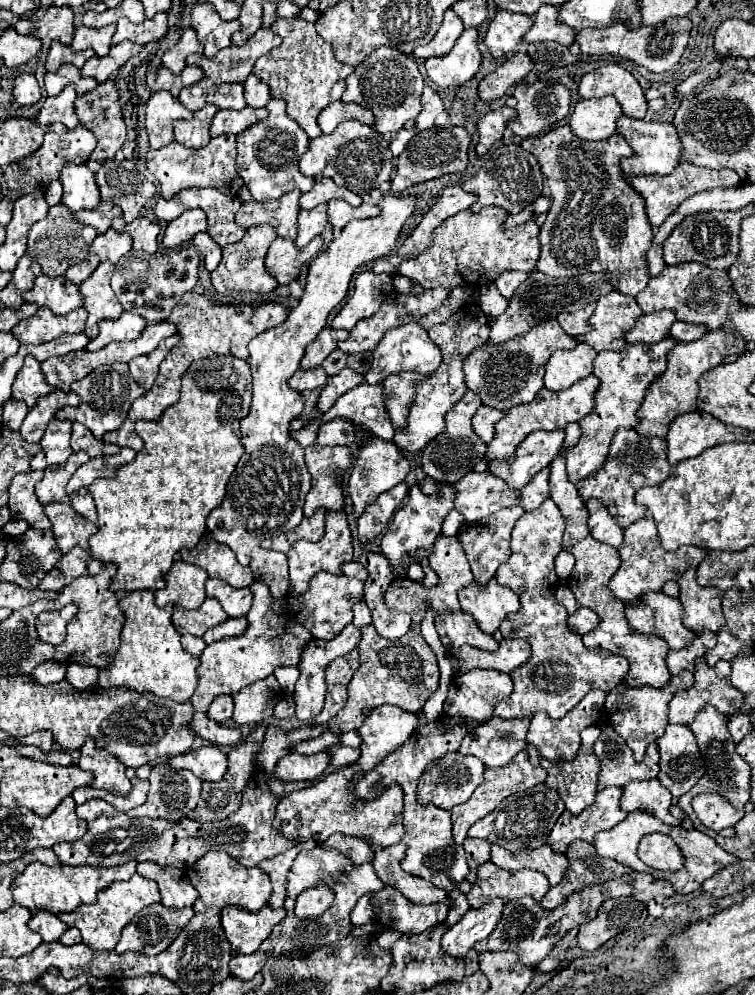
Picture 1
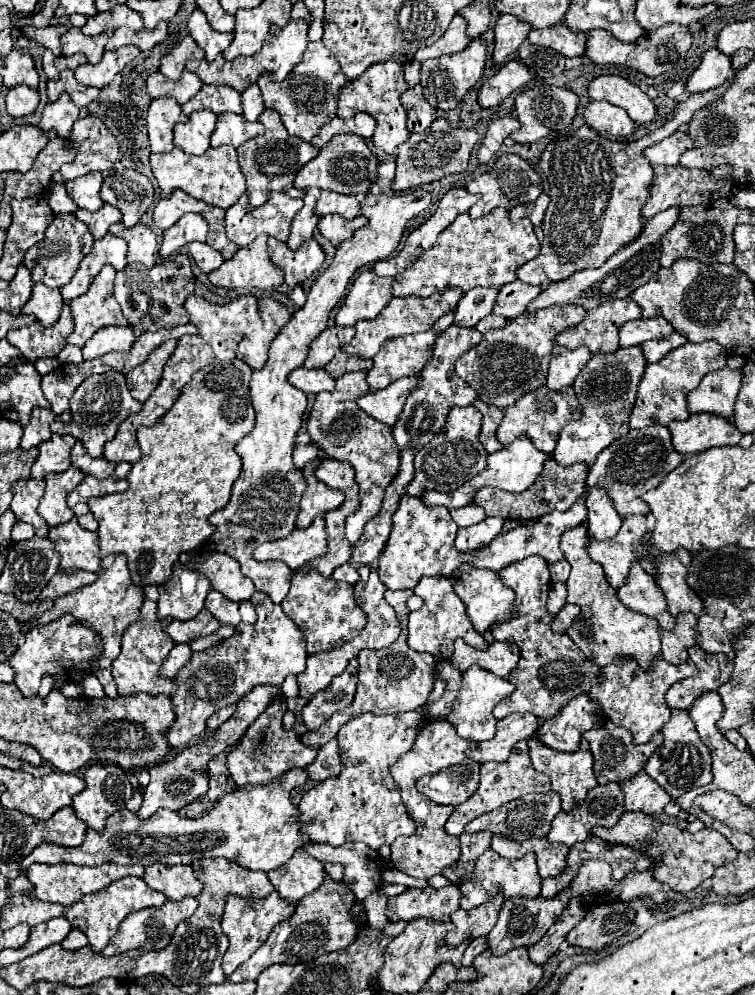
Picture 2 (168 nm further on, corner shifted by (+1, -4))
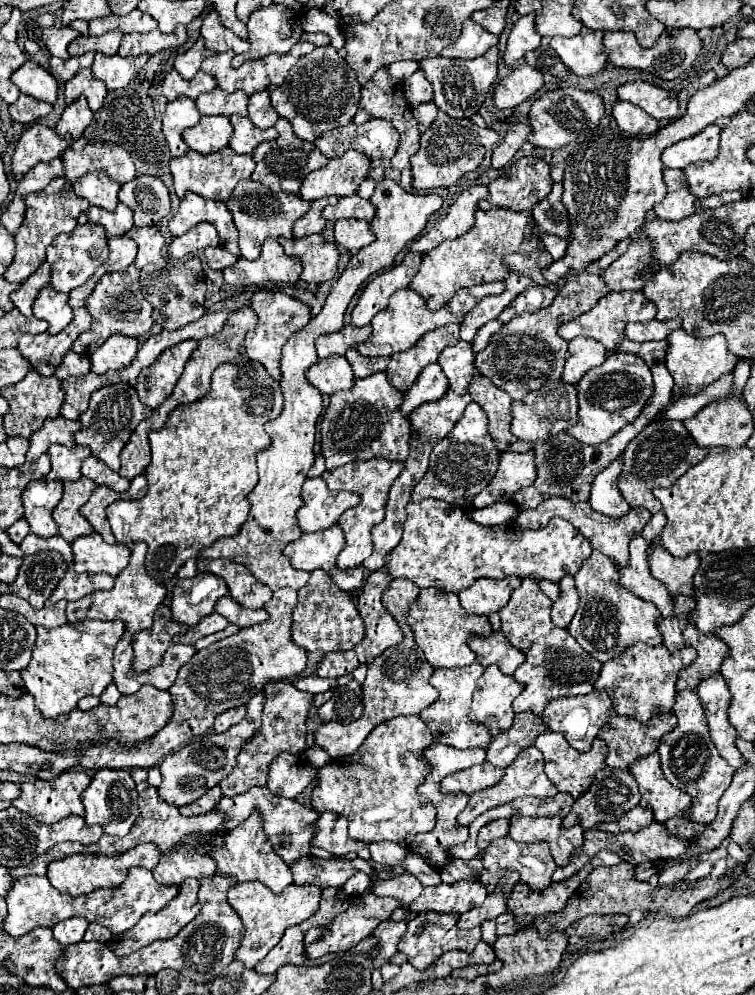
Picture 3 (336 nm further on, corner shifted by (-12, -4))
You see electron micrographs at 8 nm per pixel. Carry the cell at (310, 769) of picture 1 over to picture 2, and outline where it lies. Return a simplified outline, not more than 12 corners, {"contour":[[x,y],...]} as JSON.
{"contour":[[288,771],[244,787],[198,819],[128,809],[80,847],[22,859],[74,865],[190,865],[224,857],[282,867],[308,841]]}

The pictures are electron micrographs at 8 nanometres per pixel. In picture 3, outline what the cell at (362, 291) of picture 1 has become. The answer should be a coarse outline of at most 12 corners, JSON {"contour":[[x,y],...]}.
{"contour":[[419,253],[375,275],[363,289],[351,325],[365,327],[389,297],[409,287],[421,265]]}

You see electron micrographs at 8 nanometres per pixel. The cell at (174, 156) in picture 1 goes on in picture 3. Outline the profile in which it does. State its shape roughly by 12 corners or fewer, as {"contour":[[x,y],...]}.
{"contour":[[189,149],[169,161],[179,199],[227,201],[251,179],[253,155]]}

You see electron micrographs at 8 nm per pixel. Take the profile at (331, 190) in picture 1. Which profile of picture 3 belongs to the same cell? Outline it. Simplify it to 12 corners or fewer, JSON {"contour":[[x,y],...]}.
{"contour":[[361,195],[339,197],[323,209],[327,221],[375,217],[375,207]]}

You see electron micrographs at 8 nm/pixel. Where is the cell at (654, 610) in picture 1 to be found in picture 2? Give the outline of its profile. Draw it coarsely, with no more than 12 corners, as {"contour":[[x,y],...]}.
{"contour":[[632,563],[618,599],[672,629],[664,595],[640,563]]}

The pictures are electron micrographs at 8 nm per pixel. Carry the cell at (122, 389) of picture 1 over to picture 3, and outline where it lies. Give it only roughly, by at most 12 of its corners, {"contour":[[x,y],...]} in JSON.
{"contour":[[133,385],[91,395],[77,445],[113,471],[139,421],[153,409]]}

